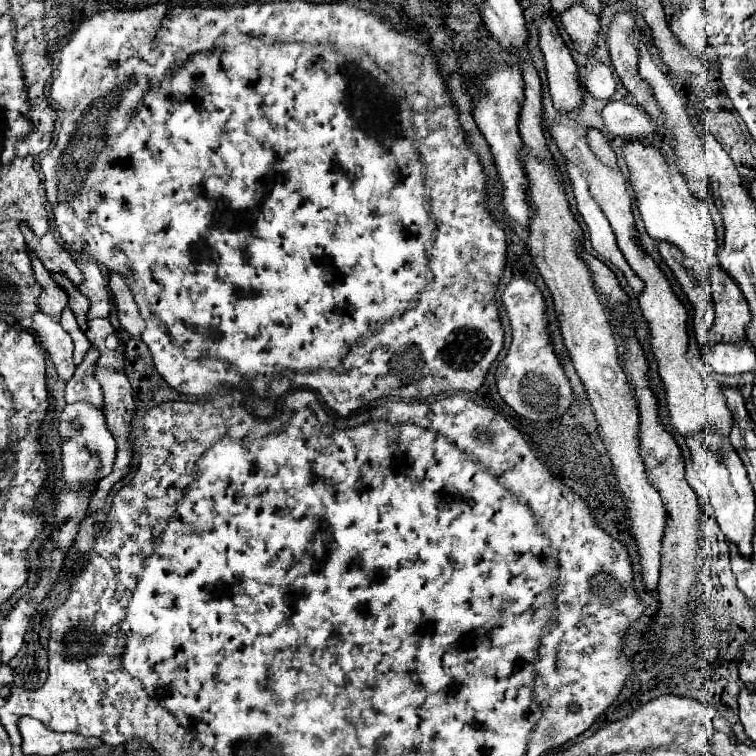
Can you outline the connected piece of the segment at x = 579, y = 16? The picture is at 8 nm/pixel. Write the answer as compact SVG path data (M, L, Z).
M575 3L575 5L571 5L571 9L561 13L561 23L563 23L563 29L567 31L567 35L571 37L575 51L591 57L597 33L601 29L599 17L589 13L583 5Z

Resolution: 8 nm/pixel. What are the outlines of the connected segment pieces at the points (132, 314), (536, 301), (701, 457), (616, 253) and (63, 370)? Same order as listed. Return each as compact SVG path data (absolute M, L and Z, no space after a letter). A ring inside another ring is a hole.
M111 271L109 273L109 289L113 293L113 301L117 307L117 315L119 315L119 323L125 331L129 331L131 335L139 337L139 333L143 331L143 319L139 317L137 305L133 301L133 293L127 285L127 277L123 273Z
M513 277L501 295L501 303L511 323L511 345L495 369L497 391L517 415L529 421L557 419L571 403L571 385L551 347L543 295L531 281Z
M713 429L695 433L693 437L687 439L687 445L693 455L693 467L697 467L703 483L709 487L711 507L715 511L717 523L725 535L727 545L735 545L739 555L743 555L745 559L751 559L751 551L753 551L751 537L755 535L755 495L741 459L737 457L731 443L721 435L715 435ZM719 453L725 455L725 463L717 461Z
M565 159L565 165L567 165L567 173L569 173L569 179L571 179L571 185L573 185L573 191L575 191L575 201L577 201L577 209L587 225L587 231L589 231L589 239L591 239L591 245L593 249L607 261L611 261L619 271L623 271L629 287L635 291L635 293L641 293L643 289L643 281L631 271L629 263L625 261L623 253L617 249L617 243L615 243L615 235L609 227L609 221L607 217L603 215L601 207L595 203L589 187L587 187L587 179L585 175L579 171L579 167L575 167L575 163L571 163L569 159Z
M41 311L25 315L25 317L17 319L17 323L23 329L35 331L41 337L43 349L47 351L47 355L55 363L55 369L57 369L59 377L69 381L73 377L73 371L75 371L73 341L69 337L69 333L57 321L53 321L49 315L43 315Z

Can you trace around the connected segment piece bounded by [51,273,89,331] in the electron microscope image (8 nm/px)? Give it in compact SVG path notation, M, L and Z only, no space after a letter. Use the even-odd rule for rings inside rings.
M51 273L51 277L55 279L55 283L57 283L59 287L63 287L63 291L67 291L67 295L69 295L69 307L71 307L71 311L75 313L75 319L77 319L79 327L85 331L85 329L87 329L87 319L85 319L85 315L87 315L87 309L89 309L89 299L87 299L85 295L81 295L81 293L75 289L75 285L73 285L65 275L53 275L53 273Z

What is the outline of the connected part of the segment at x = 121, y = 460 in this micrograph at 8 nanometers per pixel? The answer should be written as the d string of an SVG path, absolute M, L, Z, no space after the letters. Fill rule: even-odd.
M95 367L95 379L101 383L101 389L103 389L103 395L105 395L105 403L103 403L103 415L105 415L105 421L107 421L107 429L111 431L111 435L115 437L117 441L117 457L115 457L115 463L113 463L113 471L103 477L93 495L91 495L91 501L89 501L89 513L95 513L99 511L103 505L105 505L105 499L111 491L111 487L121 481L127 471L129 471L129 465L131 465L131 455L133 455L133 447L129 443L129 433L131 433L131 419L133 419L133 411L135 411L135 401L133 401L133 387L127 379L127 375L123 371L115 371L115 369L105 369L105 367Z

